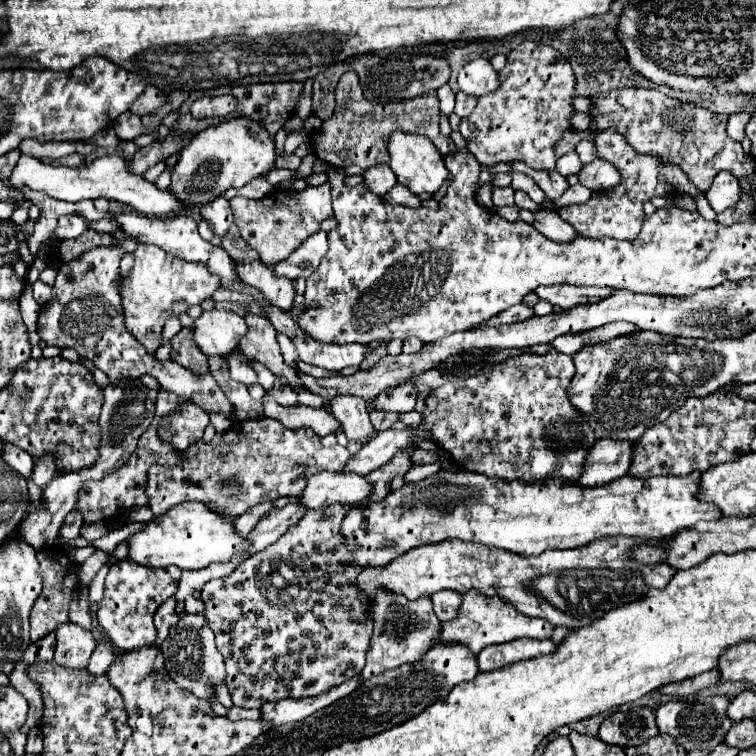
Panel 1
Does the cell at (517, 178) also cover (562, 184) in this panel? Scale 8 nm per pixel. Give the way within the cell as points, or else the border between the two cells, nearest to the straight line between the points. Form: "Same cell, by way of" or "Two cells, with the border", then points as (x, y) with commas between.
Two cells, with the border (512, 172), (521, 172), (533, 178), (534, 182), (545, 194), (545, 198)

